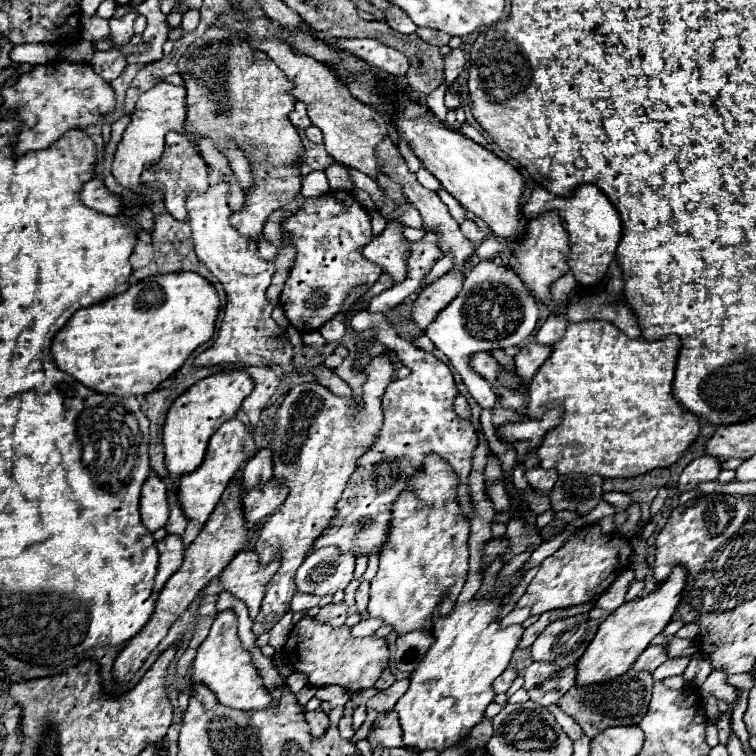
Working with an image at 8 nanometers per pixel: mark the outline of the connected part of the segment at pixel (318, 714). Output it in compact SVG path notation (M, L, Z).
M313 710L313 712L305 712L305 720L311 728L311 734L313 738L321 738L329 726L329 720L327 720L327 714L323 710Z

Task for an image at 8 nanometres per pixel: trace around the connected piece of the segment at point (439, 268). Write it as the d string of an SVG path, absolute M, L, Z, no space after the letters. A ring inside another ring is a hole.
M451 253L445 254L444 257L439 259L430 272L427 274L427 278L423 281L423 285L431 284L439 278L446 274L453 266L453 257Z

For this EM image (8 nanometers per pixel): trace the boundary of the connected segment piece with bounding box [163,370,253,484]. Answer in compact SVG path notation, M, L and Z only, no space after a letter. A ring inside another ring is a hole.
M227 370L207 376L205 380L193 384L171 404L163 428L163 446L165 446L165 466L173 484L179 484L183 474L193 472L201 466L207 450L207 440L217 432L217 428L223 422L231 420L237 414L241 402L249 396L251 390L253 380L245 372Z

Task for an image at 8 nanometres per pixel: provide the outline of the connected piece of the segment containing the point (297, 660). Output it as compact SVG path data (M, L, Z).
M303 616L303 620L291 630L285 644L285 654L293 658L293 668L303 672L311 686L319 688L337 684L349 692L373 688L383 670L389 666L389 646L383 638L351 638L347 626L331 628L329 624L311 620L311 616Z

